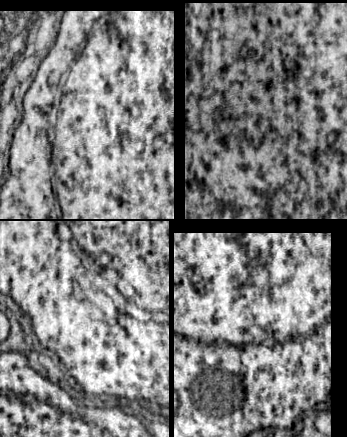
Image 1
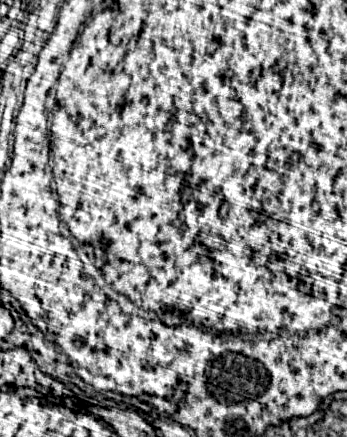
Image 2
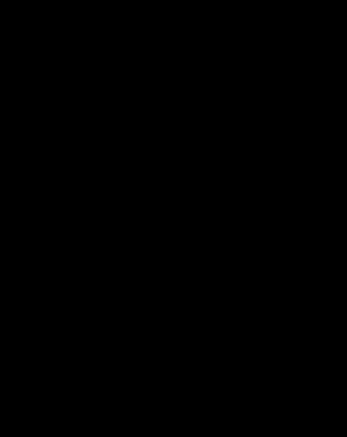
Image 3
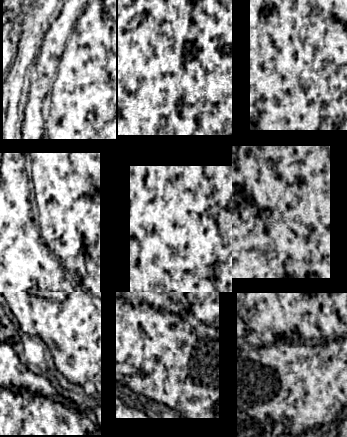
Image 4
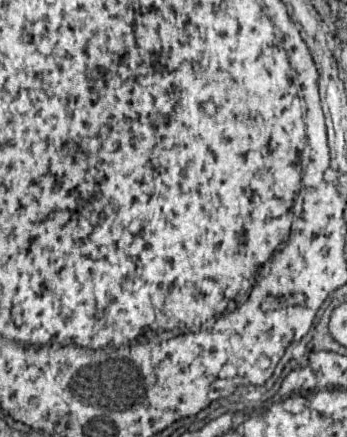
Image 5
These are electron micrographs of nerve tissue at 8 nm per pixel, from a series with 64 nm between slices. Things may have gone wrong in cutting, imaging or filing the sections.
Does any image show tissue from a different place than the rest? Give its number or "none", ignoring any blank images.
none

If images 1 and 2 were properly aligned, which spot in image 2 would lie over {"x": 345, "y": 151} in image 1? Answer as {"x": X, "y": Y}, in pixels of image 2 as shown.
{"x": 334, "y": 148}

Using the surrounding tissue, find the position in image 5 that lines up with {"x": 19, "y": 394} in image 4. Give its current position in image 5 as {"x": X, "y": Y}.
{"x": 312, "y": 396}

